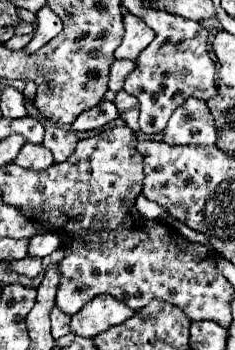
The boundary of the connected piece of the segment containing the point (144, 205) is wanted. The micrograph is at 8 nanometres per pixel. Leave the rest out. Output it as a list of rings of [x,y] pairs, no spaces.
[[[140,193],[138,199],[136,199],[136,209],[138,209],[138,213],[140,213],[142,217],[146,217],[146,219],[170,219],[170,215],[168,215],[168,211],[166,211],[164,207],[160,207],[160,205],[154,203],[154,201],[148,201],[142,193]]]

